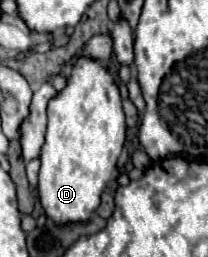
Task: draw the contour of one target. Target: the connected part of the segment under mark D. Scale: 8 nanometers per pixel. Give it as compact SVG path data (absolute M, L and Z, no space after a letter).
M78 56L76 62L72 64L72 72L66 80L66 86L60 92L56 92L56 96L48 102L48 132L40 152L42 166L40 166L38 194L46 214L54 222L68 224L90 220L92 212L100 204L100 194L114 172L124 140L126 140L126 124L124 124L122 98L112 72L94 58Z

